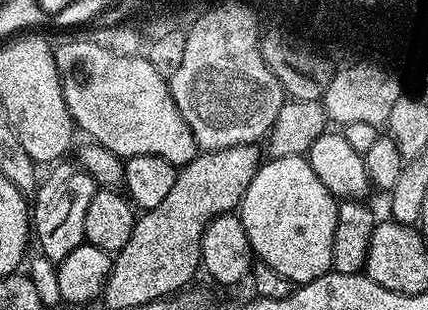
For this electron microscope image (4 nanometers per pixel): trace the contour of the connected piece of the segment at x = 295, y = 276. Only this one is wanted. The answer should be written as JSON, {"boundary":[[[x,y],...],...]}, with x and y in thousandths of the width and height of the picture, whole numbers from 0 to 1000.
{"boundary":[[[708,500],[626,510],[591,571],[554,690],[586,781],[586,806],[603,845],[629,868],[647,868],[682,919],[706,919],[776,871],[778,752],[787,739],[792,655],[783,632],[750,597],[750,571],[731,558],[724,523]]]}

